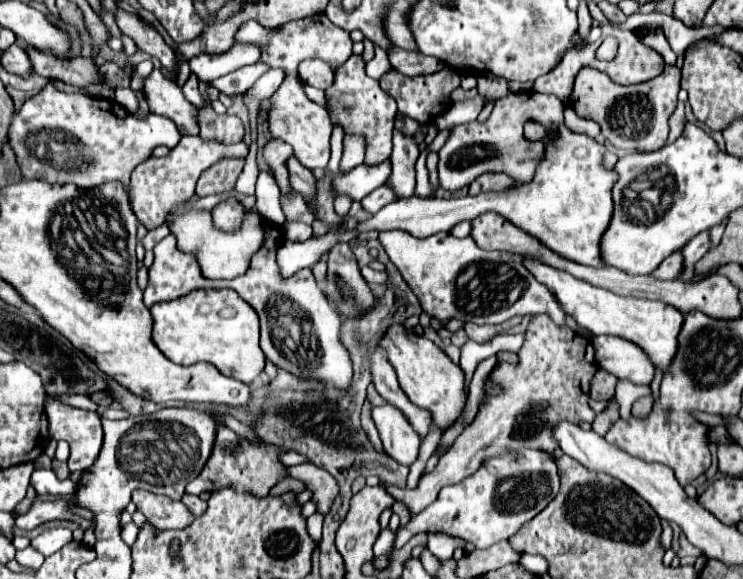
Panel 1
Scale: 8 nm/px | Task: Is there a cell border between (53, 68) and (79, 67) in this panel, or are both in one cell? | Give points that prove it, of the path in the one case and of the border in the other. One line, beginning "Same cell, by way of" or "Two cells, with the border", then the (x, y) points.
Same cell, by way of (66, 69)

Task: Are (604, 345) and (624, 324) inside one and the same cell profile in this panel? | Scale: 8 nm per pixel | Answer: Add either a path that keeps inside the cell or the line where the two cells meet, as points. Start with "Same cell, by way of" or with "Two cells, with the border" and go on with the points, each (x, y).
Two cells, with the border (591, 336), (618, 336), (633, 342), (635, 346), (645, 351), (645, 354), (656, 369)

